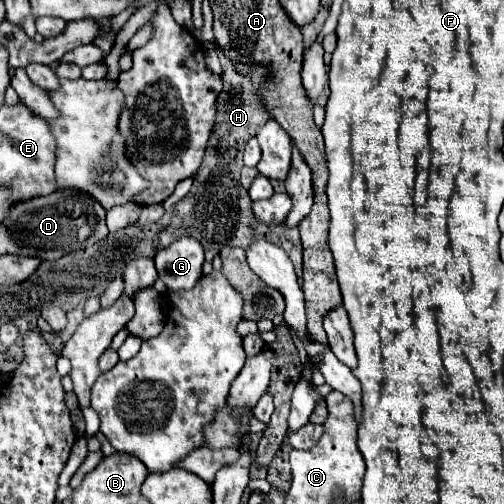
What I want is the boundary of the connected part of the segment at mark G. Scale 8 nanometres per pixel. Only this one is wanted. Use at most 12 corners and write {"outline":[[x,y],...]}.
{"outline":[[180,238],[154,256],[168,290],[202,278],[204,250]]}

